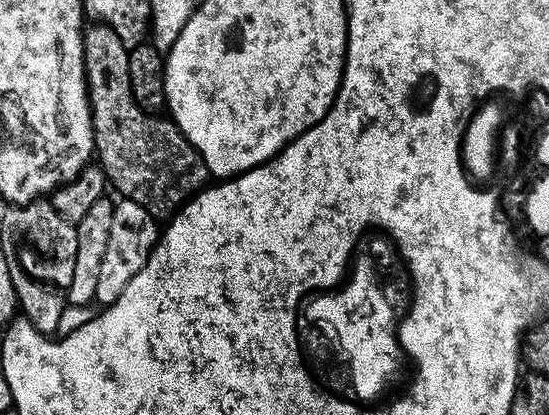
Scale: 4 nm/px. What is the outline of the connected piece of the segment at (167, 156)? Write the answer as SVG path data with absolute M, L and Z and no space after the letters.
M103 23L94 24L96 25L85 26L82 42L86 64L86 93L90 96L90 118L94 124L94 148L97 160L100 162L100 168L106 173L107 182L113 188L114 185L118 188L122 199L140 203L140 207L147 209L155 219L161 218L162 209L168 208L169 205L181 206L207 184L207 167L201 155L178 132L173 120L165 116L158 117L162 115L151 115L134 101L132 83L128 75L130 49L120 41L109 26Z

